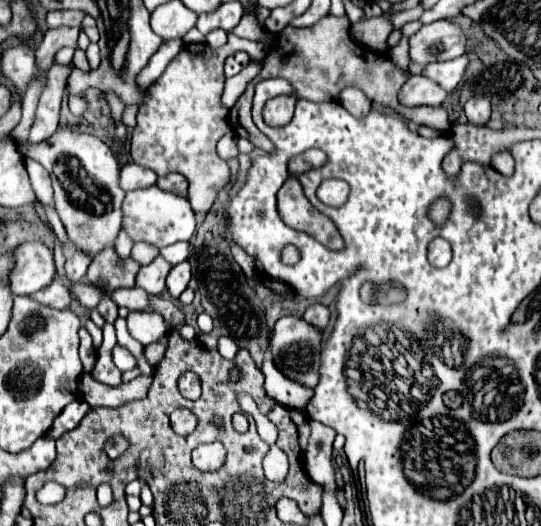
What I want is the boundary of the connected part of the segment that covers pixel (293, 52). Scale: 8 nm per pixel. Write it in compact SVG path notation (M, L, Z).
M323 17L313 27L307 27L307 29L291 29L289 27L285 31L281 31L281 37L279 37L275 49L271 47L269 55L265 57L263 71L253 81L249 81L245 93L237 99L235 111L237 111L237 117L239 117L239 125L241 125L243 131L247 131L247 133L239 133L239 135L247 137L255 147L259 147L267 153L273 149L273 145L271 145L271 141L265 141L265 135L253 125L251 99L253 99L255 85L259 81L271 79L271 77L287 79L293 85L295 95L301 97L301 99L307 99L307 101L339 99L339 93L341 93L343 87L357 87L361 91L365 91L371 101L395 109L397 113L405 115L407 119L415 121L417 125L427 125L427 127L437 129L437 131L449 131L451 129L449 115L443 107L425 107L425 105L421 105L421 107L401 107L401 103L397 103L399 89L407 81L409 73L405 69L397 67L387 55L367 51L365 47L355 43L349 37L347 17L343 17L343 19Z

